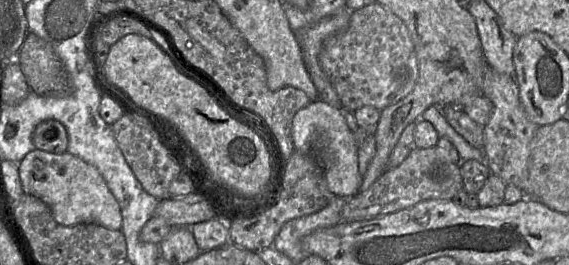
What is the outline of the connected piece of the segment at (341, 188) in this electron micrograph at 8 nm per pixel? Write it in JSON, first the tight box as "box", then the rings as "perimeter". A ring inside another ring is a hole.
{"box":[292,99,363,198],"perimeter":[[[320,99],[312,100],[295,114],[292,139],[296,151],[310,153],[322,165],[332,193],[342,198],[359,193],[363,174],[359,172],[356,139],[341,107],[333,107]]]}

